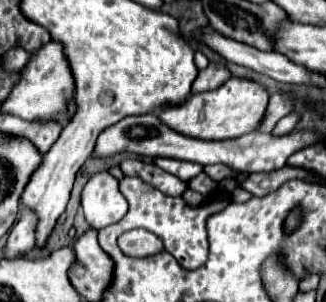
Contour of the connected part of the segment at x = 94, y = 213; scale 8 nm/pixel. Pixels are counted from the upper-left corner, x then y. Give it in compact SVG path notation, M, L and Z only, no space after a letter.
M107 171L93 173L81 191L81 207L93 229L117 223L127 213L127 201L117 187L117 179Z

